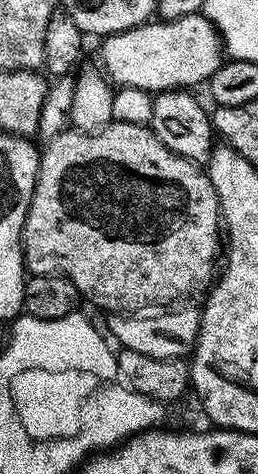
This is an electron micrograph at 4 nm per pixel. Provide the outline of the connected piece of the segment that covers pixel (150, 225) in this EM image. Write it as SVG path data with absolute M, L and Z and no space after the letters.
M118 120L97 132L66 130L52 137L46 144L49 145L40 153L41 164L37 168L35 190L25 215L25 228L21 231L21 250L25 253L25 267L32 275L67 277L86 301L90 300L91 303L106 308L106 313L109 314L145 314L150 310L165 310L184 301L181 300L184 296L193 296L201 291L204 293L214 283L215 273L219 268L219 257L223 252L223 221L215 186L211 186L208 171L200 163L167 150L167 146L159 142L152 128L144 124Z

